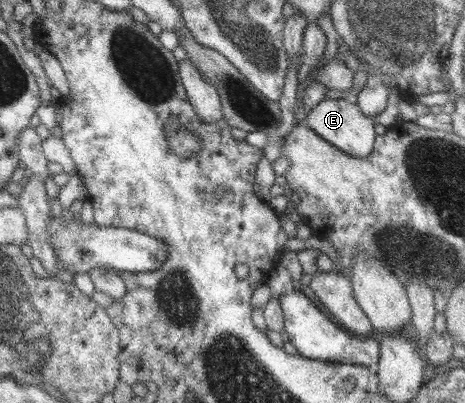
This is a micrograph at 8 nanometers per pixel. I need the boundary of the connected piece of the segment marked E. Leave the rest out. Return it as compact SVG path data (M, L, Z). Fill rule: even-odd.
M394 86L388 95L386 108L374 120L362 115L354 104L347 103L345 100L323 99L323 101L320 101L308 111L303 120L303 125L307 126L315 135L318 135L326 143L330 143L331 147L338 149L341 153L355 159L365 159L370 154L376 137L374 126L378 123L378 125L388 128L395 124L397 119L395 116L399 113L396 108L397 97L401 98L401 101L406 100L401 95L401 91L398 91Z

